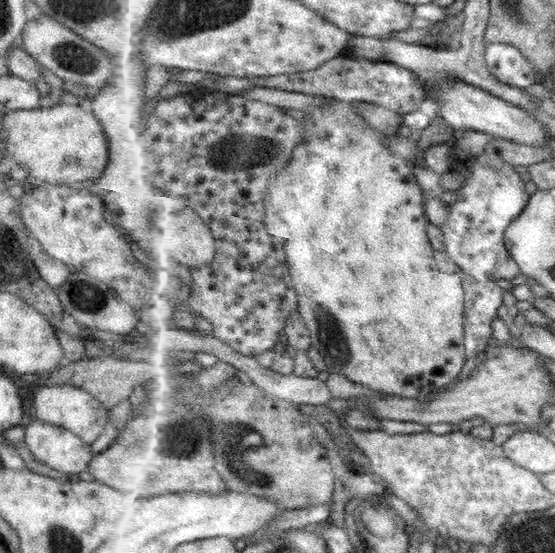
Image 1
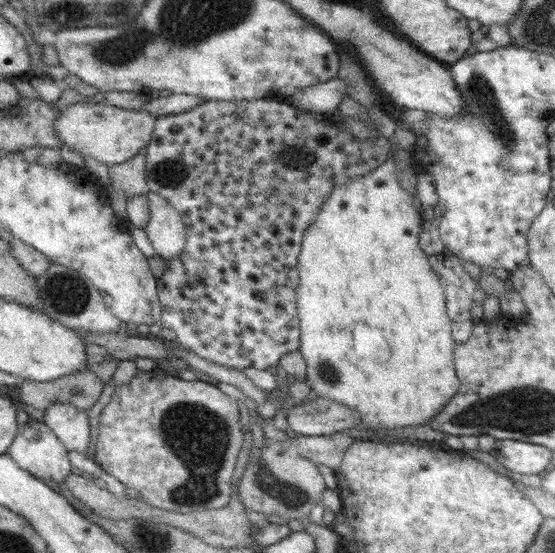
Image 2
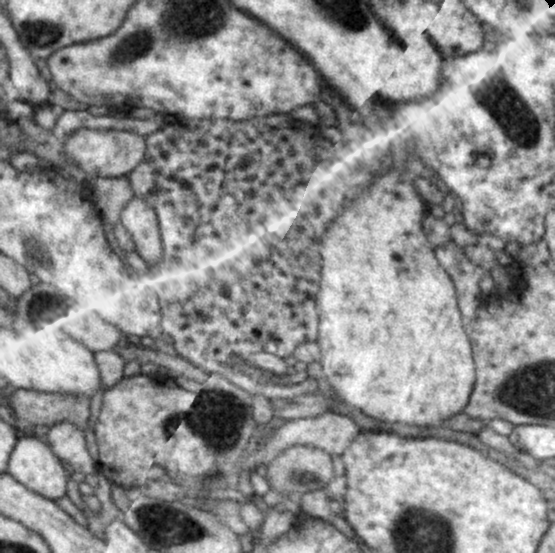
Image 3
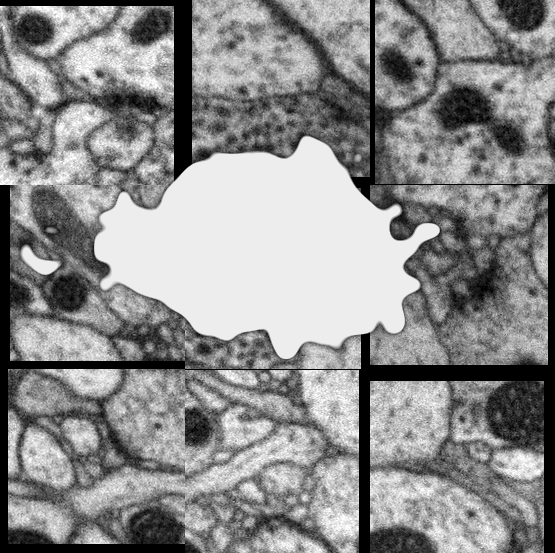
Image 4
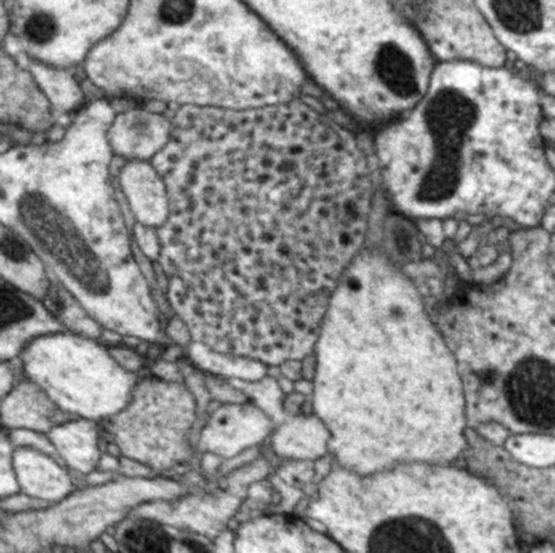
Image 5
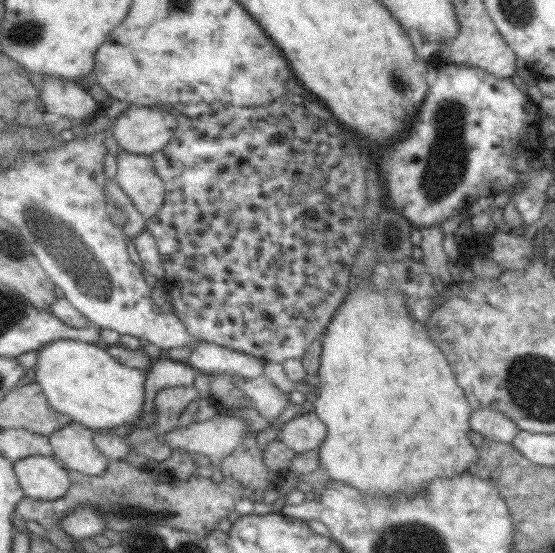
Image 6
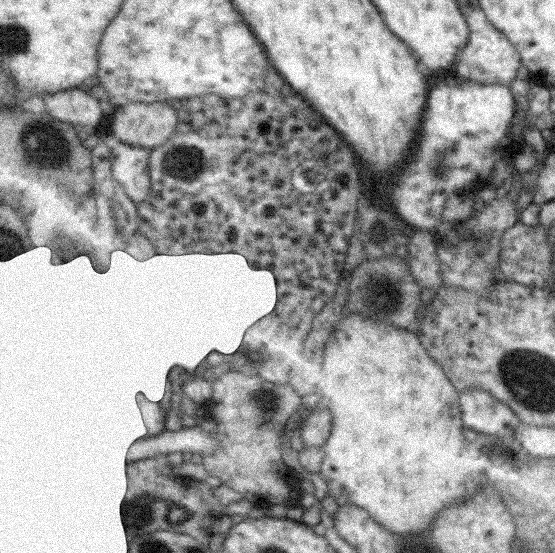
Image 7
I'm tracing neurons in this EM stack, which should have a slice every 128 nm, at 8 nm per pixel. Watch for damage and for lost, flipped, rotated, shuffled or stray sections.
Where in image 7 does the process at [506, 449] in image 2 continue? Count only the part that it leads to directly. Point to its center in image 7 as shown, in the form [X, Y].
[544, 442]

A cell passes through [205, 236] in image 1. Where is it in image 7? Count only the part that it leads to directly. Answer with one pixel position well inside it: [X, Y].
[131, 165]

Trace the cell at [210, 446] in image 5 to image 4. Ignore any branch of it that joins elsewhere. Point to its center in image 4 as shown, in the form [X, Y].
[241, 426]

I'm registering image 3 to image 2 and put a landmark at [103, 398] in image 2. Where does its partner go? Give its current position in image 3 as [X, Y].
[101, 406]

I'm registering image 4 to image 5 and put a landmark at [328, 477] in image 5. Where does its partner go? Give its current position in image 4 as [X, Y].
[317, 478]

